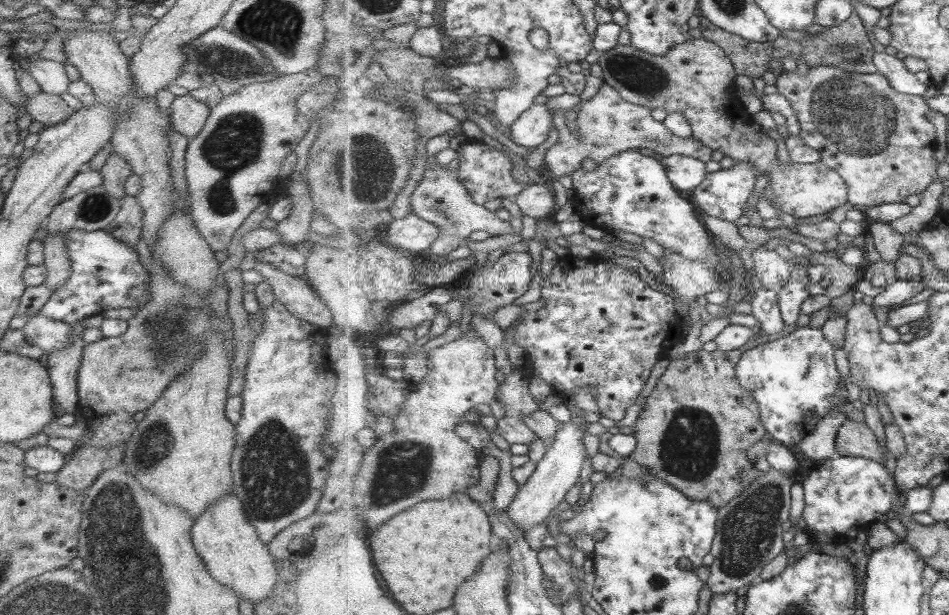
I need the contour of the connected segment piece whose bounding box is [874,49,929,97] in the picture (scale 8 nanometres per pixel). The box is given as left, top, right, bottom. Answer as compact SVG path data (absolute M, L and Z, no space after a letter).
M877 49L874 63L878 71L890 80L895 90L918 97L927 94L929 88L921 80L917 80L915 73L907 70L903 64L903 55L886 54L882 49Z

